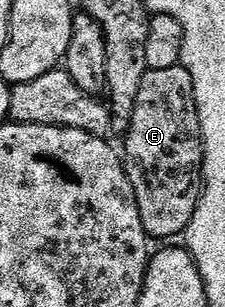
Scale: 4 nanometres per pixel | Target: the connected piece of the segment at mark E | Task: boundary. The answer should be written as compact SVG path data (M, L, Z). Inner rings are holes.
M177 64L161 70L145 69L138 84L130 128L123 138L124 175L132 186L136 211L142 220L145 234L152 240L176 238L179 234L181 237L187 231L200 203L200 191L204 189L204 143L200 140L200 121L196 115L196 100L192 97L192 81L183 66Z

